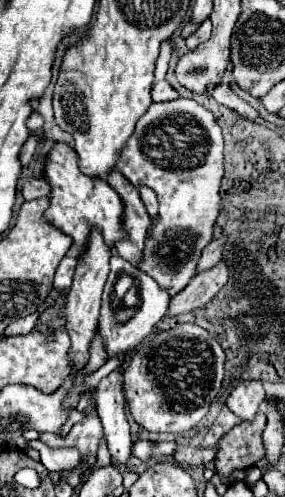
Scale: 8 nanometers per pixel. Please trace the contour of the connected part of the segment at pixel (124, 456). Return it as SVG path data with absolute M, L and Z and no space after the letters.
M119 370L111 372L107 378L101 380L101 384L95 390L95 406L103 422L111 458L117 464L127 464L133 450L133 438L125 414L125 398L121 392Z

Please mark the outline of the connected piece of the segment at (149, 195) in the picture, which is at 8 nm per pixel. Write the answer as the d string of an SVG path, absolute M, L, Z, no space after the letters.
M139 186L139 194L141 194L141 200L143 200L149 216L153 218L157 214L157 196L155 196L155 192L149 186Z

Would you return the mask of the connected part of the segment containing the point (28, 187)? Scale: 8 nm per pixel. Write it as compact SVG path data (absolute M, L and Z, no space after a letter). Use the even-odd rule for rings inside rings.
M29 178L25 184L23 184L23 196L25 200L35 200L35 198L43 198L43 196L49 196L51 194L51 188L47 184L45 178Z

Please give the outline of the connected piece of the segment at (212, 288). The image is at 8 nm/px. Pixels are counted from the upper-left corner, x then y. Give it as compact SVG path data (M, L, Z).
M219 262L211 270L193 276L193 280L183 288L183 292L173 296L167 316L177 316L191 312L195 308L203 308L207 302L211 302L217 296L217 292L225 286L225 282L227 282L225 262Z

